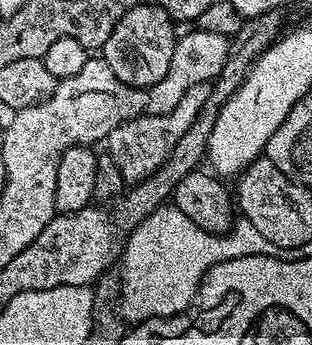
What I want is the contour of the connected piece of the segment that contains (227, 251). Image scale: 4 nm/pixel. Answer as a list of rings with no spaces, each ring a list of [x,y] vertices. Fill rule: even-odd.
[[[173,204],[162,205],[132,230],[120,254],[121,317],[126,323],[137,323],[182,313],[190,307],[206,272],[214,265],[233,257],[281,257],[282,250],[276,243],[268,243],[245,219],[235,220],[225,235],[209,233]],[[262,249],[270,249],[270,252],[265,255]]]

